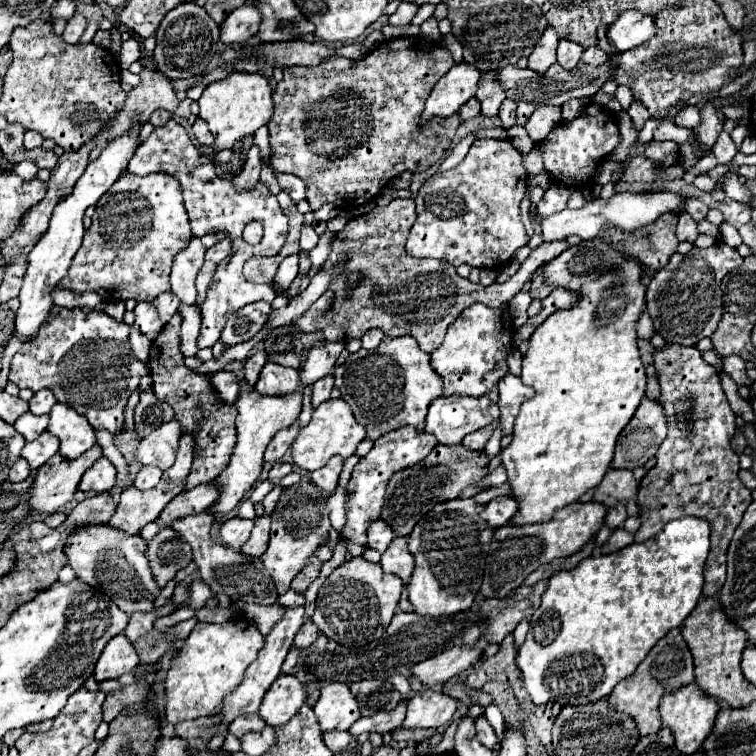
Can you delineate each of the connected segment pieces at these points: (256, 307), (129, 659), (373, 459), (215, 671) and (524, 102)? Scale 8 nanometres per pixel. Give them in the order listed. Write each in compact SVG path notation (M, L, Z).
M254 302L234 312L222 330L224 346L250 340L266 324L266 320L270 318L270 312L272 312L272 306L268 302Z
M114 636L110 644L102 650L98 664L94 668L94 678L98 682L108 678L120 678L122 674L134 672L140 666L140 658L126 636Z
M402 426L402 428L382 436L382 440L376 440L374 448L354 466L352 476L348 480L348 486L346 486L346 524L340 530L340 536L344 540L366 546L368 526L370 526L370 522L380 518L382 504L384 504L384 492L386 492L390 476L398 470L404 470L412 464L422 462L432 452L432 448L436 444L438 442L434 440L434 436L430 436L426 432L416 432L410 426Z
M228 620L224 624L204 624L198 622L184 646L172 656L168 676L164 680L166 688L166 722L180 724L184 720L194 720L200 716L210 716L222 708L224 698L238 688L246 668L256 660L262 648L262 634L250 622Z
M554 64L548 72L540 74L540 72L532 72L530 68L520 70L518 66L506 66L502 70L496 70L496 78L500 82L500 86L506 92L506 98L512 98L516 102L520 102L520 114L518 114L518 124L524 126L526 118L544 104L556 104L562 106L564 102L568 102L570 98L588 98L588 90L582 86L582 74L580 70L570 72L564 70L560 64Z

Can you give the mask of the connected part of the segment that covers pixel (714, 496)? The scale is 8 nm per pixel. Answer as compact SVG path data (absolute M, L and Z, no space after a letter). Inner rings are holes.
M666 344L664 348L654 350L654 368L660 384L658 402L666 414L668 436L656 452L656 466L648 470L640 482L638 506L642 526L636 532L636 542L652 538L666 522L680 516L706 520L712 528L712 548L704 568L702 594L704 598L710 598L726 580L726 548L750 504L750 490L738 478L738 454L730 448L730 438L736 432L736 414L726 400L716 368L710 366L694 346L686 348L680 344ZM688 396L694 408L688 412L690 432L684 432L676 420L676 402Z

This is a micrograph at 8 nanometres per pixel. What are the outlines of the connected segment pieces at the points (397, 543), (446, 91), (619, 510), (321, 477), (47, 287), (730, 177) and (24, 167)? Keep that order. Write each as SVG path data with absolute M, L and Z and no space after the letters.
M396 536L392 540L390 548L382 554L380 564L386 572L400 576L402 582L408 584L408 580L412 576L412 570L414 570L414 558L406 548L406 538L404 536Z
M468 62L454 64L436 82L434 90L430 92L424 114L422 114L422 122L430 120L432 116L446 118L446 116L458 112L460 106L474 96L480 74L482 72L478 72L478 68L474 68L474 64L468 64Z
M618 504L618 506L614 506L614 508L608 510L608 514L606 514L606 526L614 530L614 528L622 526L626 518L628 518L628 514L626 514L624 504Z
M334 456L328 460L328 464L324 468L318 468L314 472L310 472L310 480L316 488L320 488L324 494L330 494L336 484L338 484L338 474L342 470L342 458L340 456Z
M136 122L124 134L108 140L102 154L94 162L90 162L88 168L84 170L84 174L78 178L72 194L56 204L56 208L52 212L52 218L50 218L48 230L44 232L44 236L38 240L38 244L28 254L28 268L26 268L22 290L20 290L20 296L18 296L20 298L20 308L16 312L16 334L22 340L32 338L38 332L40 324L46 322L46 318L50 314L50 308L52 308L50 292L56 288L58 280L62 280L62 276L66 276L70 260L74 258L74 252L82 244L82 236L84 236L82 216L84 216L84 210L88 206L96 204L100 200L100 196L122 176L122 172L126 170L128 160L132 158L132 154L138 148L138 140L140 140L140 128L138 128Z
M726 172L720 176L720 184L722 184L722 190L728 198L736 200L736 202L742 202L742 204L750 204L752 200L752 192L746 190L740 182L738 182L738 176L732 174L732 172Z
M16 164L14 166L14 174L18 174L22 180L32 180L36 176L38 168L34 168L34 164Z

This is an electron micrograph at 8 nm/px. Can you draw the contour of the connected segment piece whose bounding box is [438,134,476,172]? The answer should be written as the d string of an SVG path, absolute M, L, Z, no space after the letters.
M470 134L470 136L466 136L464 140L460 140L454 148L452 148L452 152L450 152L450 156L448 158L444 158L442 160L442 164L438 166L438 172L446 172L446 170L450 170L450 168L454 168L456 164L460 164L462 160L464 160L464 156L466 156L466 152L468 152L468 148L472 146L472 142L474 142L476 138Z

